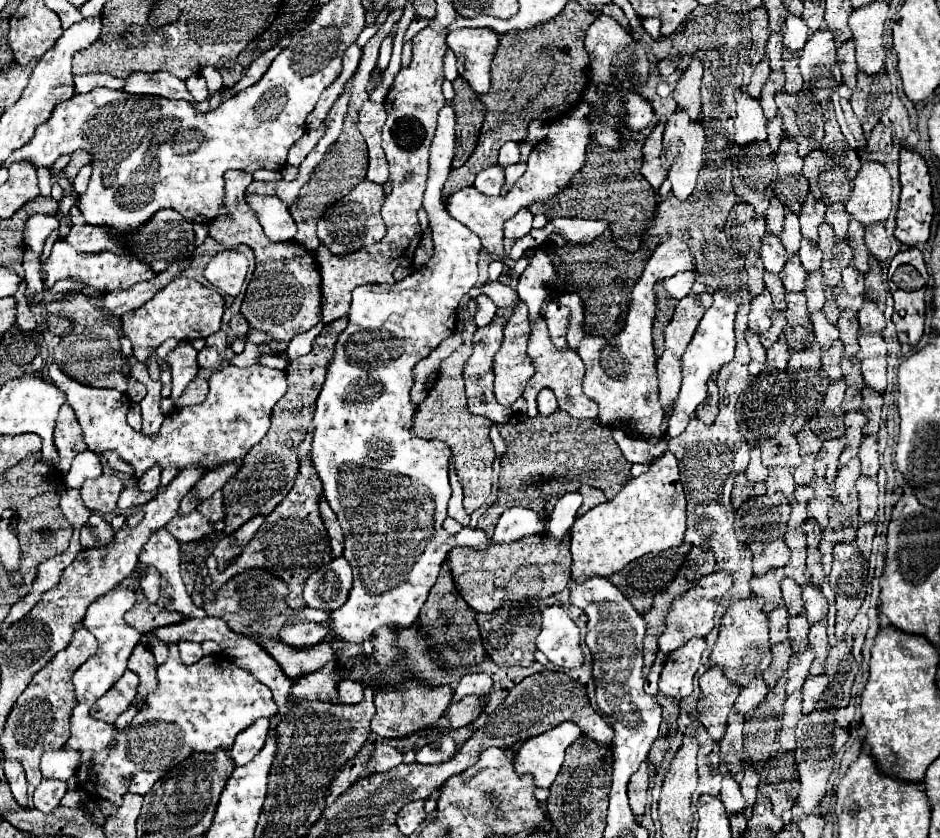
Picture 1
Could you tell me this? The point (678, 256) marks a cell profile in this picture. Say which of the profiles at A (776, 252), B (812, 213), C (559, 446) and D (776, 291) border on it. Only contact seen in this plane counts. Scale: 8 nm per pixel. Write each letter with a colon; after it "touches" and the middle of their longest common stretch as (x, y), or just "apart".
A: apart
B: apart
C: touches (601, 423)
D: apart

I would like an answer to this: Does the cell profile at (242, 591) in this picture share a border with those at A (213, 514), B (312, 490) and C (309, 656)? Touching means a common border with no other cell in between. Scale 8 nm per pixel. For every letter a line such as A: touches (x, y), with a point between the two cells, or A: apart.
A: apart
B: touches (273, 574)
C: touches (267, 637)

